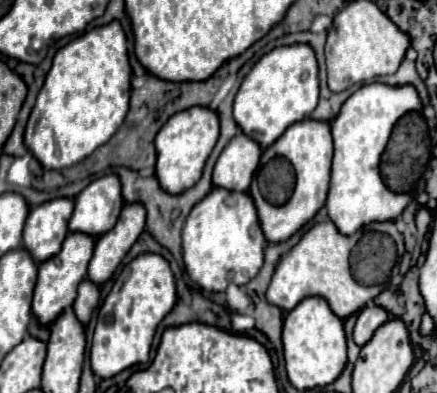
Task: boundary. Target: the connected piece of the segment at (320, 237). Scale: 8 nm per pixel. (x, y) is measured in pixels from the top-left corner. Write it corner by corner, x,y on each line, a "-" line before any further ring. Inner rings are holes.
332,221
314,225
310,231
304,233
298,245
294,245
292,251
286,253
282,261
278,261
270,287
266,291
266,301
270,305
280,307
282,311
290,311
306,297
324,297
330,309
334,311
334,315
340,319
346,319
352,313
360,311
370,299
374,299
384,289
380,285
372,285
372,287
358,285
350,275
350,265
348,265
350,251
358,243
363,230
364,228
358,230
356,235
348,237
342,235

